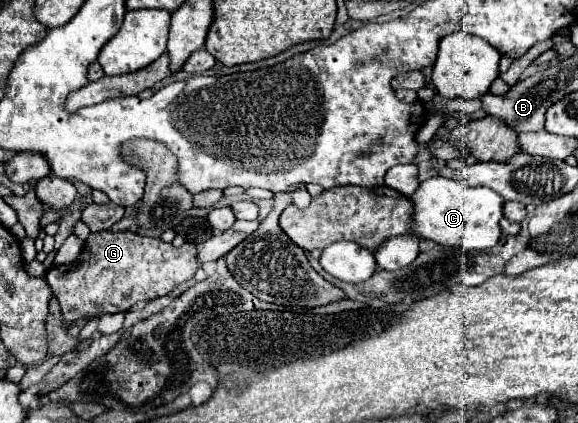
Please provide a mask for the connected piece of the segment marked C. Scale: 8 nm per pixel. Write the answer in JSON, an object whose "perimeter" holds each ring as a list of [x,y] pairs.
{"perimeter":[[[432,177],[420,183],[420,187],[410,195],[414,213],[414,233],[422,239],[430,239],[444,247],[462,247],[484,251],[492,249],[500,239],[500,219],[504,199],[488,187],[470,187],[458,179]]]}

